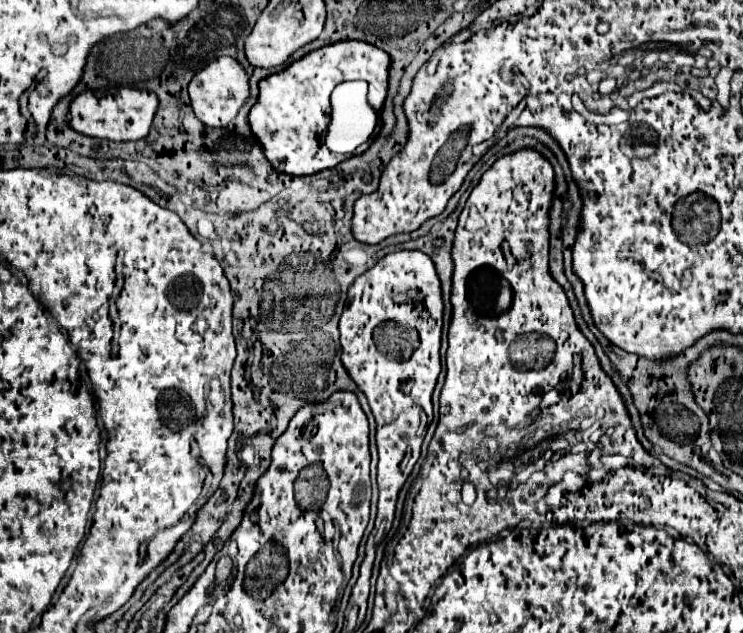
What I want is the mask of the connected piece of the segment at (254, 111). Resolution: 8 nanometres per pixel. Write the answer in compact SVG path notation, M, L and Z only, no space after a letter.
M341 41L315 49L287 69L261 79L259 97L249 111L249 127L271 167L289 175L311 175L341 163L345 155L331 153L325 147L331 91L345 79L363 79L371 85L371 107L381 109L387 95L389 67L391 59L385 51L367 43Z

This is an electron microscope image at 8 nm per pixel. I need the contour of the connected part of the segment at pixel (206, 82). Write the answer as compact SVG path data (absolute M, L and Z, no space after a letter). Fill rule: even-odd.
M219 57L193 77L193 81L189 83L189 95L197 119L201 119L209 127L227 127L249 97L249 77L235 59Z

